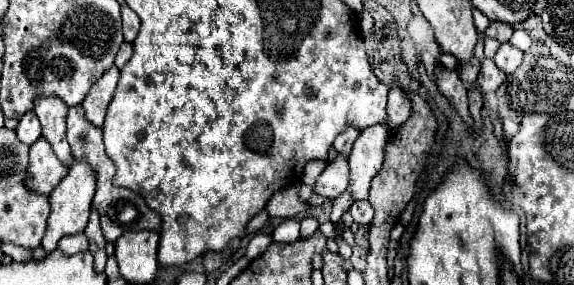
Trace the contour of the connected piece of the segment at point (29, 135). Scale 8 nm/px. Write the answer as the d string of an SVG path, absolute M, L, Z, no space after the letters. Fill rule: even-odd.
M26 112L16 128L18 140L22 140L24 144L34 144L40 138L40 128L38 128L38 116L34 116L34 112Z

